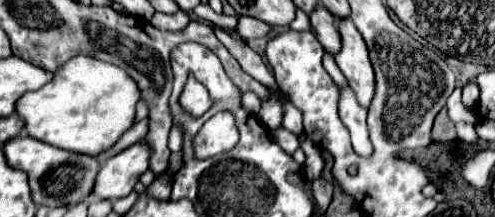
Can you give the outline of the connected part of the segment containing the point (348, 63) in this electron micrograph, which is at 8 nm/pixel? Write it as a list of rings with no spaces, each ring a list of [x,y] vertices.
[[[349,17],[339,19],[339,35],[341,51],[335,55],[335,63],[347,77],[349,87],[357,95],[357,101],[363,107],[369,107],[373,99],[373,67],[369,63],[365,41]]]

